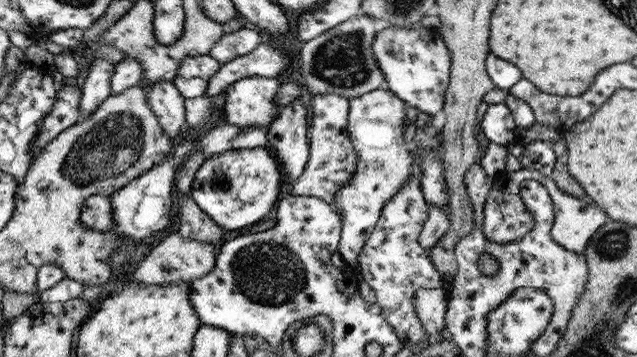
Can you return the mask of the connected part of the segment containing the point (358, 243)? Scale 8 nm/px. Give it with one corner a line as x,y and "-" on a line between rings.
385,87
350,99
348,112
348,133
353,150
357,155
357,170
348,185
341,185
331,203
341,209
343,230
340,236
340,254
357,268
361,250
369,234
381,217
385,203
389,202
407,183
412,181
412,151
407,149
403,133
406,131
405,102

